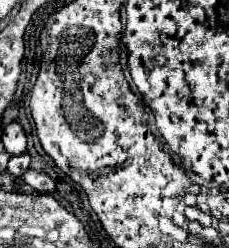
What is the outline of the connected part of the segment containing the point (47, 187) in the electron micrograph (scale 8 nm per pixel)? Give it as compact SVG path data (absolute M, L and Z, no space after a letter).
M27 169L21 179L23 179L27 185L31 185L35 191L39 191L39 193L53 193L53 191L55 191L55 181L53 181L49 175L45 175L45 173Z

